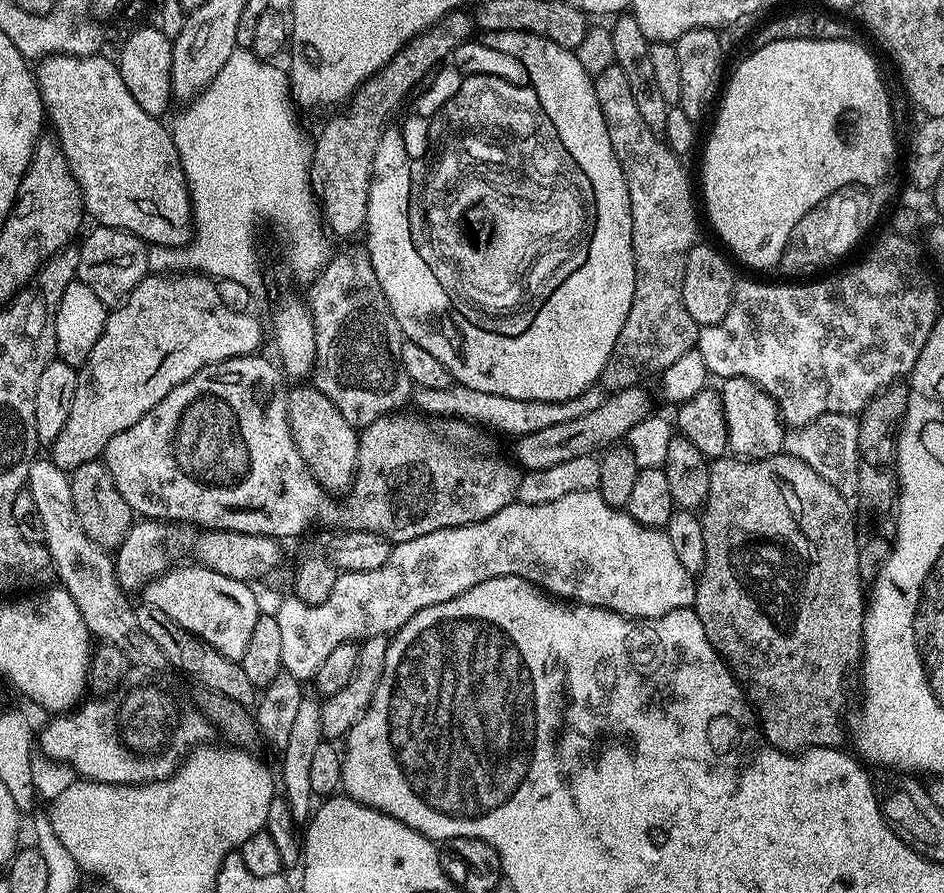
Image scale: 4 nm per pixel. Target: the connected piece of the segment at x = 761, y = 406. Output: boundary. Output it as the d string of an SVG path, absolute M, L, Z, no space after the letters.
M726 376L721 384L724 385L719 385L718 391L728 427L729 449L737 457L749 460L766 460L781 455L786 425L780 415L780 408L776 405L776 399L750 378Z

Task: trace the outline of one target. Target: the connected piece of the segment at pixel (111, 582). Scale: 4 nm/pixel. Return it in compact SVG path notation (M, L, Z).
M51 458L32 461L26 491L34 498L38 518L42 518L42 543L52 556L59 583L70 594L70 598L74 598L84 624L93 637L118 646L118 650L126 654L129 665L136 667L137 664L140 668L165 667L162 650L158 650L154 638L150 638L150 634L144 633L142 626L138 626L133 601L128 601L129 593L120 587L116 577L113 557L98 547L86 530L82 530L82 522L78 522L78 513L74 510L74 494L70 494L71 485L69 473L59 468Z

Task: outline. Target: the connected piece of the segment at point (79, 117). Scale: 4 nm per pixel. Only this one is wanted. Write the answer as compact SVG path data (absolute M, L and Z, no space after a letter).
M49 54L35 65L34 75L50 128L52 124L56 131L55 139L80 187L85 213L91 219L93 216L97 225L133 232L149 245L183 245L190 236L192 198L188 194L180 155L172 141L171 131L163 128L157 117L146 114L146 110L134 102L130 90L126 90L126 82L122 82L117 61L107 60L104 54Z

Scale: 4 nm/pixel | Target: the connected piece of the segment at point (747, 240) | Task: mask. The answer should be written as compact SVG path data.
M809 38L806 40L775 40L766 46L749 51L749 56L746 57L733 72L731 69L730 75L727 77L726 87L723 89L722 99L718 105L718 111L714 116L716 125L713 126L712 133L708 136L708 145L704 148L704 204L702 200L702 208L703 211L704 208L708 211L708 220L712 223L712 228L716 231L717 238L721 240L719 243L723 245L733 257L736 255L737 258L744 263L745 269L751 270L756 264L772 264L772 260L776 260L776 256L780 256L780 248L784 248L784 236L788 236L788 228L792 228L792 224L796 224L796 220L800 220L800 216L804 216L804 208L812 208L812 204L816 204L816 200L820 200L820 196L828 196L828 192L832 192L832 188L840 188L840 184L848 184L848 180L876 180L876 176L880 176L880 172L884 172L884 168L888 168L888 156L898 156L896 132L892 129L892 104L888 101L888 92L884 89L884 80L880 77L880 68L876 65L875 58L872 57L862 45L855 44L853 40L852 38L844 40L823 40L819 38Z

